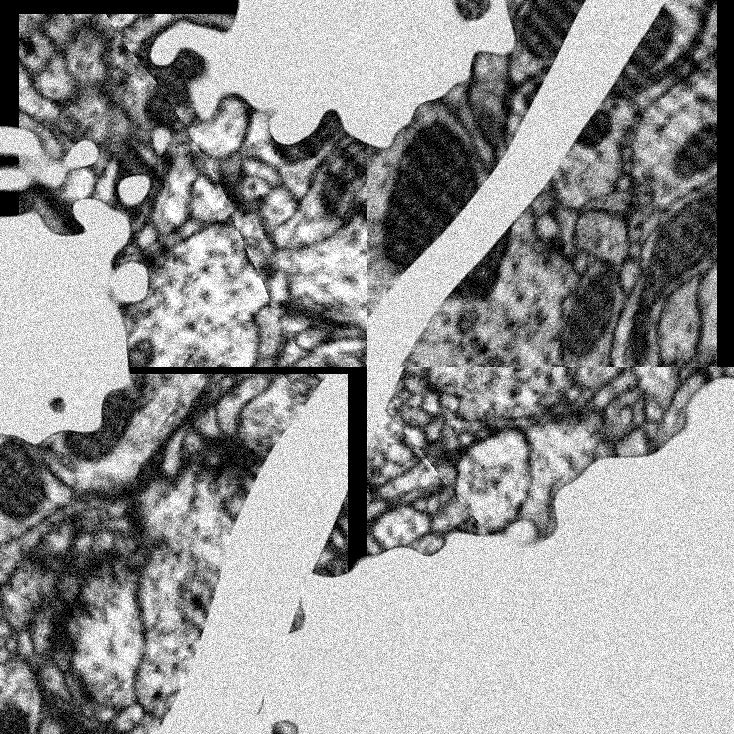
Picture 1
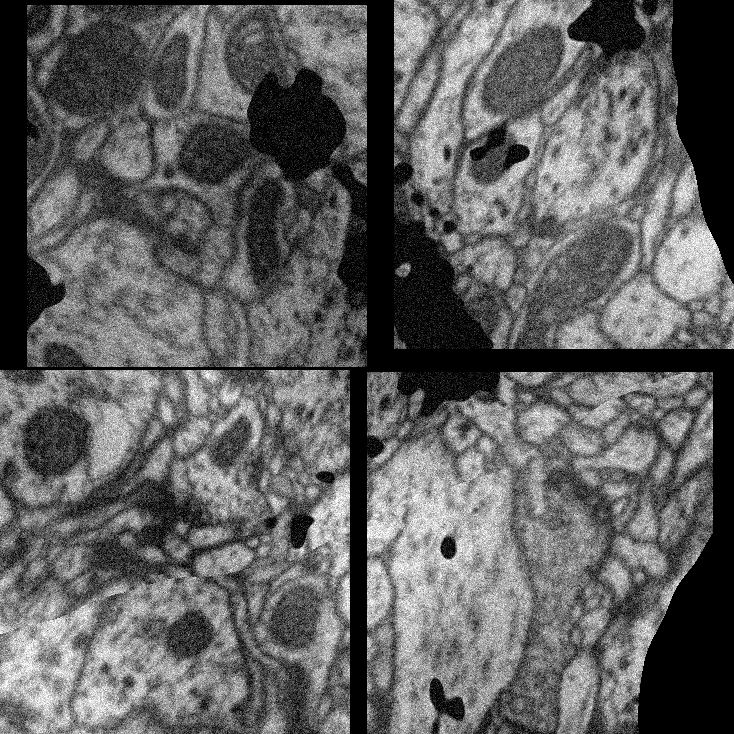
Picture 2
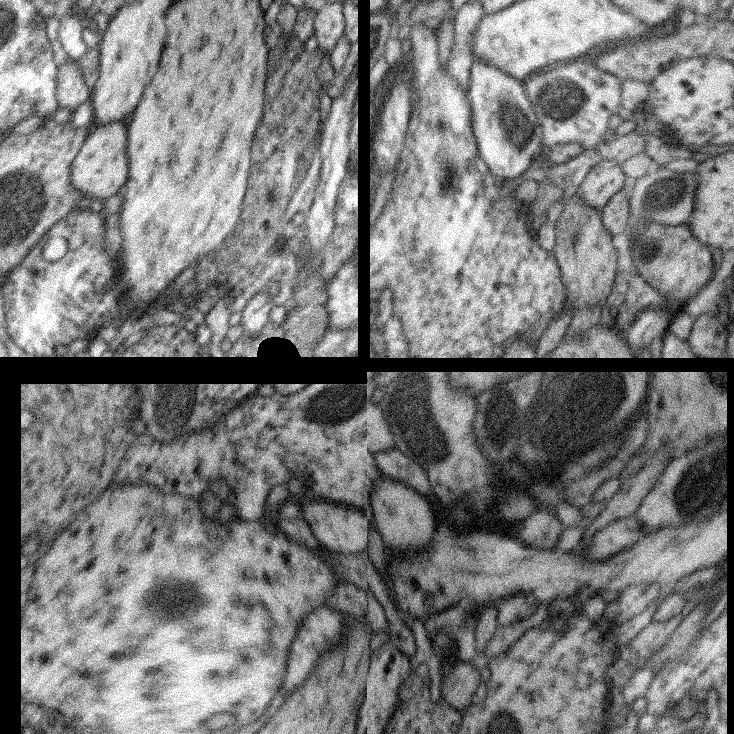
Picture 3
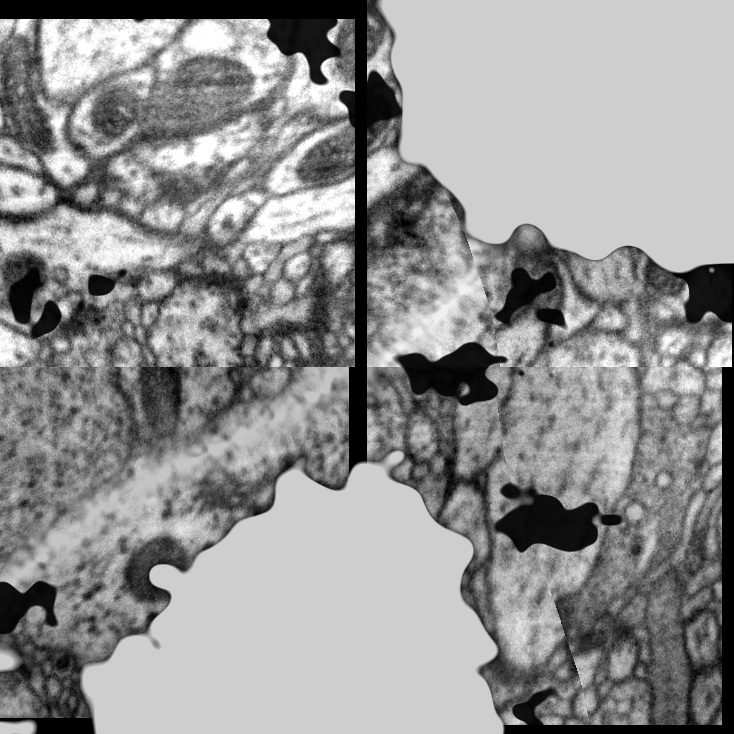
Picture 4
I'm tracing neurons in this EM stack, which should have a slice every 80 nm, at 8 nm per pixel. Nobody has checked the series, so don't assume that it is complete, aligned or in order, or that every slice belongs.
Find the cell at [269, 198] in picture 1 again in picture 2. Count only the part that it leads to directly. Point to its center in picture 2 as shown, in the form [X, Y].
[216, 245]

